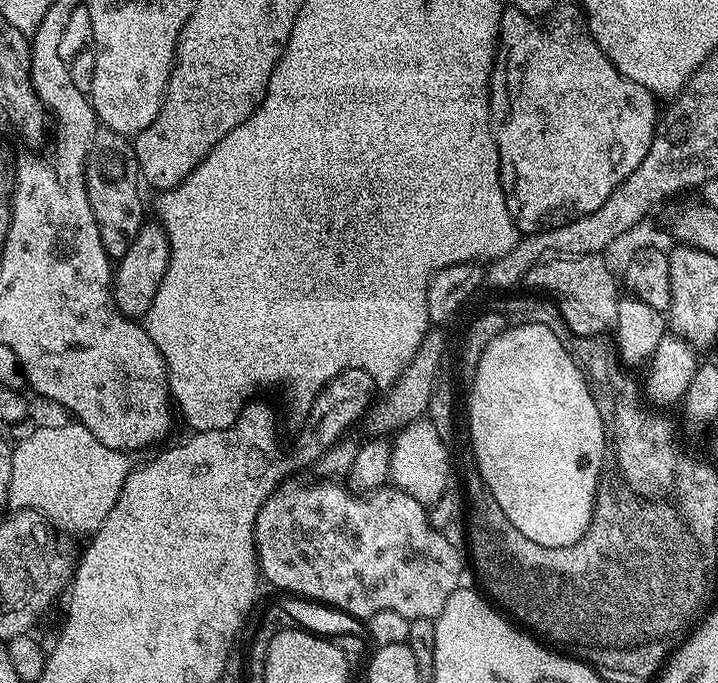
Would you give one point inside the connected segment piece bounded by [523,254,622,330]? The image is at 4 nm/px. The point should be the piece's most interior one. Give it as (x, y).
(586, 282)

